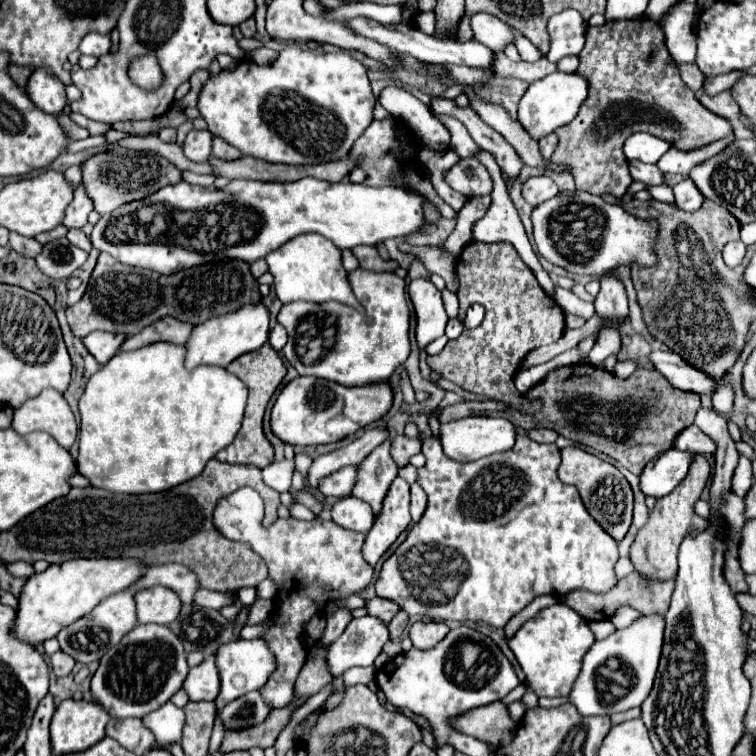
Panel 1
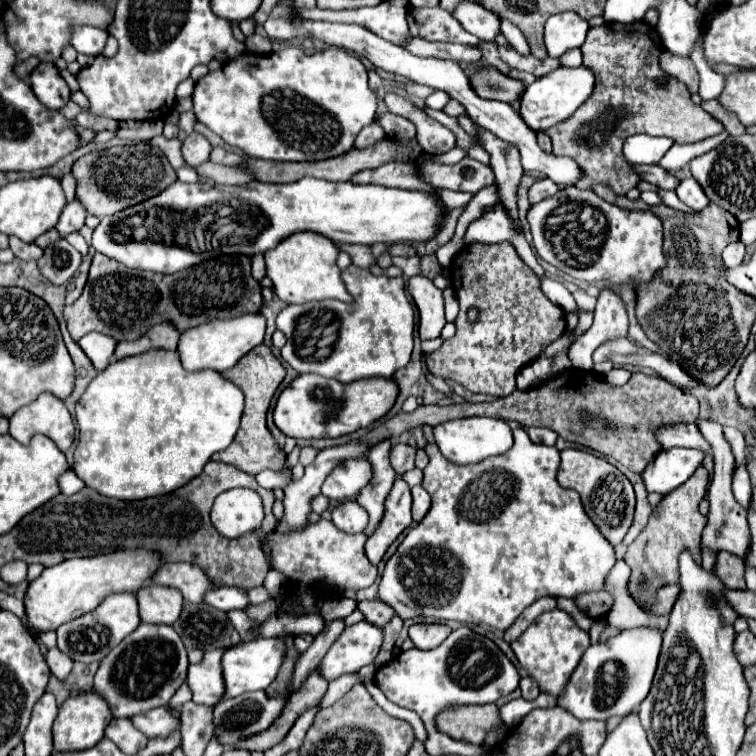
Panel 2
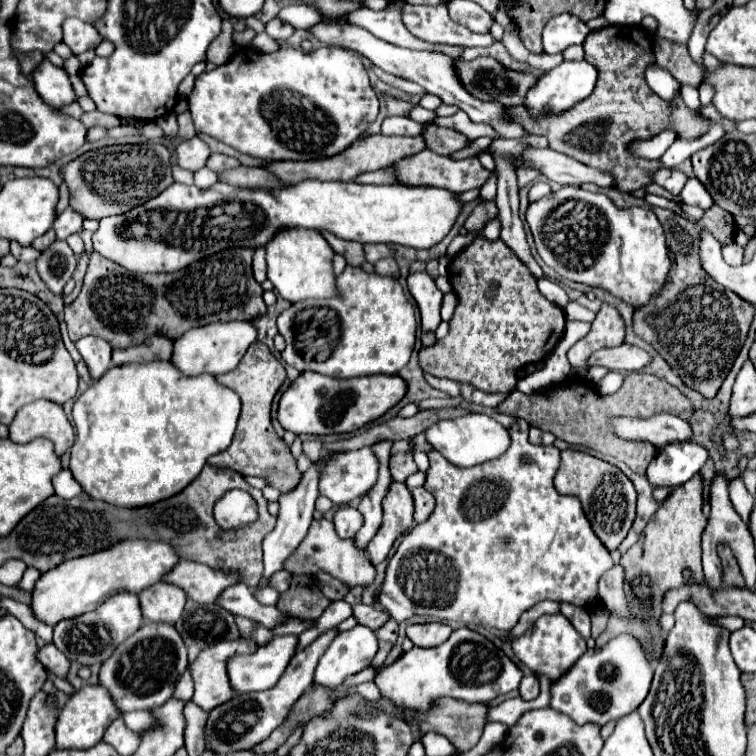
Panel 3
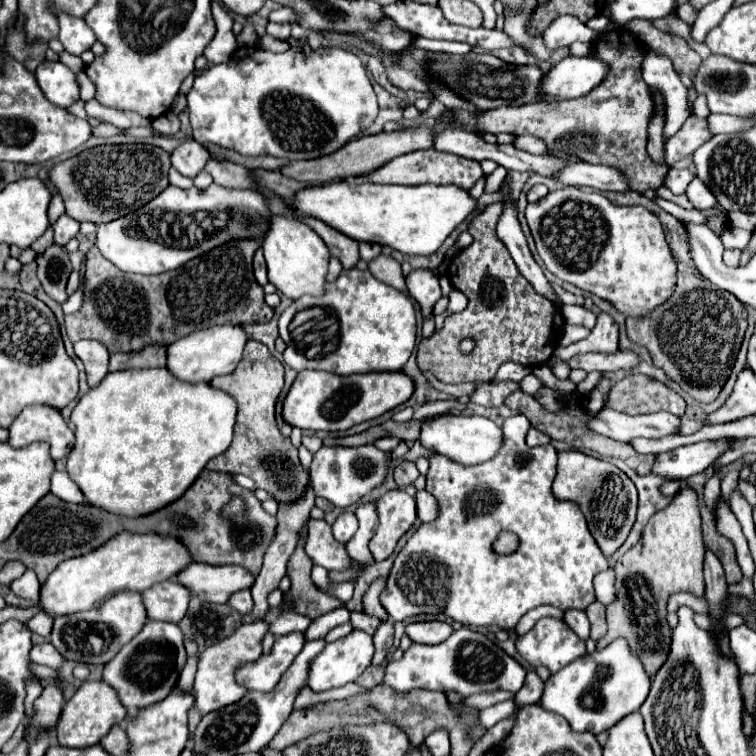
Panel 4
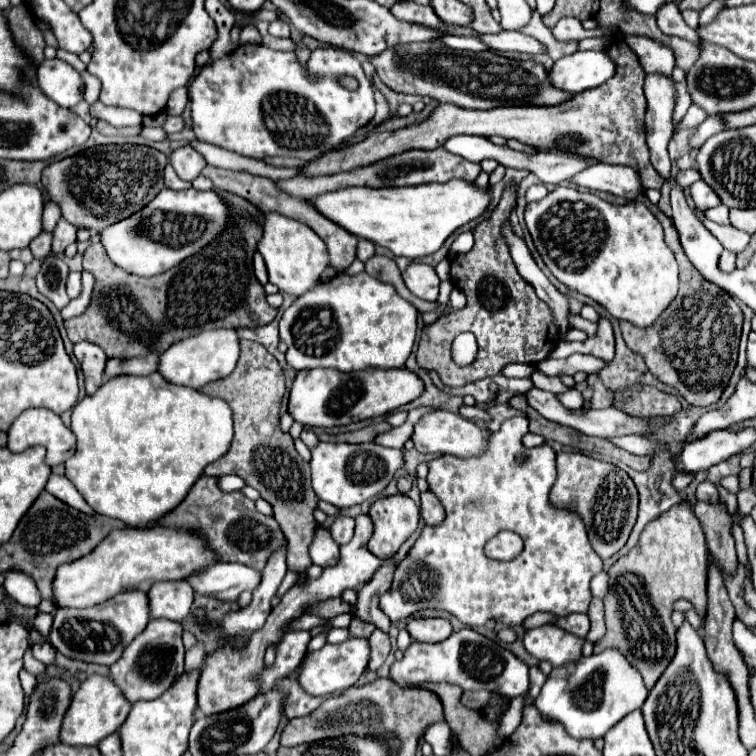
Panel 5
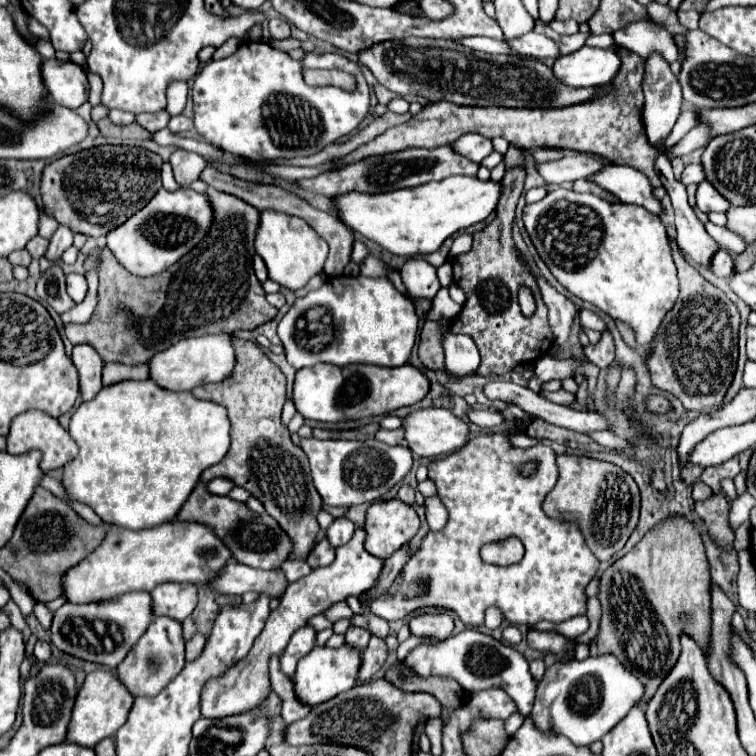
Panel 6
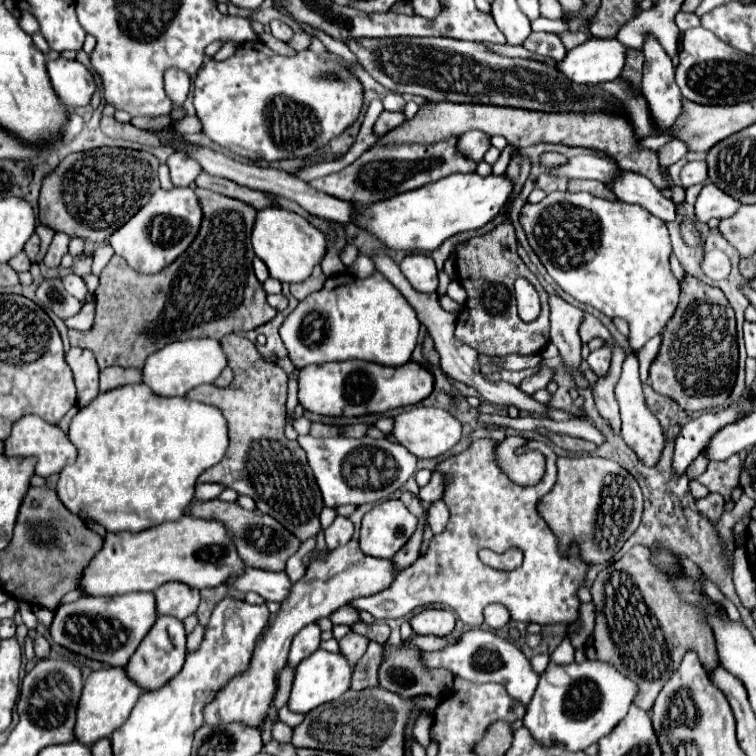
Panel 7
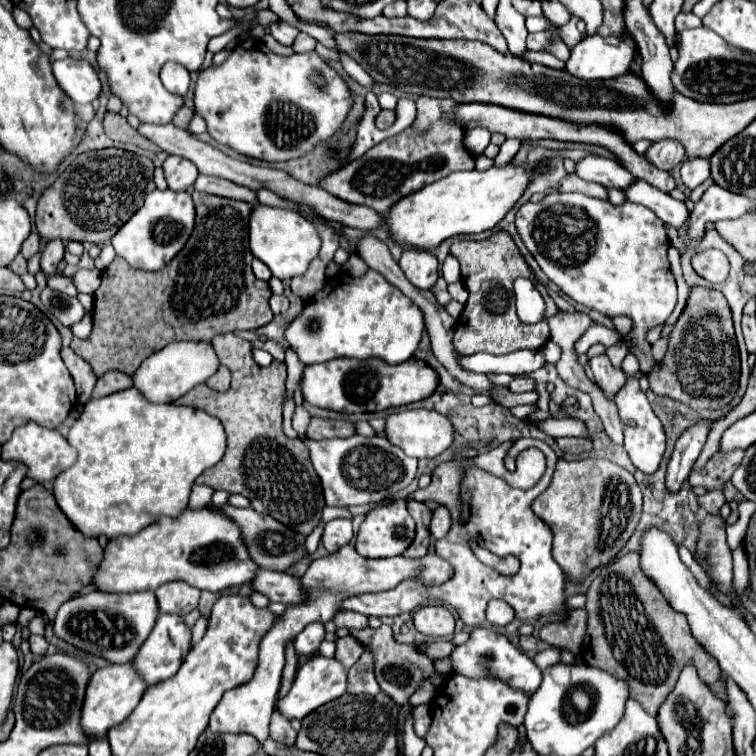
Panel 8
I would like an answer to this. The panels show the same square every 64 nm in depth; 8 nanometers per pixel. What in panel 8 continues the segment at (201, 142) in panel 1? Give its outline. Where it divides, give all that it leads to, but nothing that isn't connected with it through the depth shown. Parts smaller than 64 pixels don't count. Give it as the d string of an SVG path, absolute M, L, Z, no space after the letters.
M168 156L162 164L162 170L168 182L168 188L174 192L186 190L198 178L198 168L190 160L184 160L180 156Z

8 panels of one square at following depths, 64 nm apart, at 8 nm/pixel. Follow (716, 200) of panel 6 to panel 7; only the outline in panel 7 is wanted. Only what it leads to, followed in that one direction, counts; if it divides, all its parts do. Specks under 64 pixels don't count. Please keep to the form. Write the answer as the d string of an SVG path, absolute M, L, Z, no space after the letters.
M708 184L702 188L698 200L696 200L696 220L698 222L708 222L710 218L724 220L728 216L734 216L740 208L740 202L726 192L720 192L714 184Z

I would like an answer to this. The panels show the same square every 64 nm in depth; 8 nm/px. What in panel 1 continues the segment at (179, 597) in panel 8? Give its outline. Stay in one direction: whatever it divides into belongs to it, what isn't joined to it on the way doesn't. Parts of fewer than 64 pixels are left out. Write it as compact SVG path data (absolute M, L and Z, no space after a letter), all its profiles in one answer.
M152 586L134 594L140 624L170 624L180 614L180 598L164 586Z

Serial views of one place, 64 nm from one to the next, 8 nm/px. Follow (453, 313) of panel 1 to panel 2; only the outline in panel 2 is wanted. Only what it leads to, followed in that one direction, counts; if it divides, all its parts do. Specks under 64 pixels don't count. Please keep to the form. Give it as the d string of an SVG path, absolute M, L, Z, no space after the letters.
M452 288L444 290L444 302L446 302L446 322L454 322L458 316L458 300Z

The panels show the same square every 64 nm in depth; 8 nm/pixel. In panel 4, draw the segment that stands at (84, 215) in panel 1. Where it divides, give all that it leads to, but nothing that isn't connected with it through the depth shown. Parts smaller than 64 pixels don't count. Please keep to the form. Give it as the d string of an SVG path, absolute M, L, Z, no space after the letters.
M66 214L58 218L58 222L52 226L54 228L54 244L60 244L60 246L66 246L68 240L76 238L78 230L80 230L80 224L74 220L74 218L68 218Z

